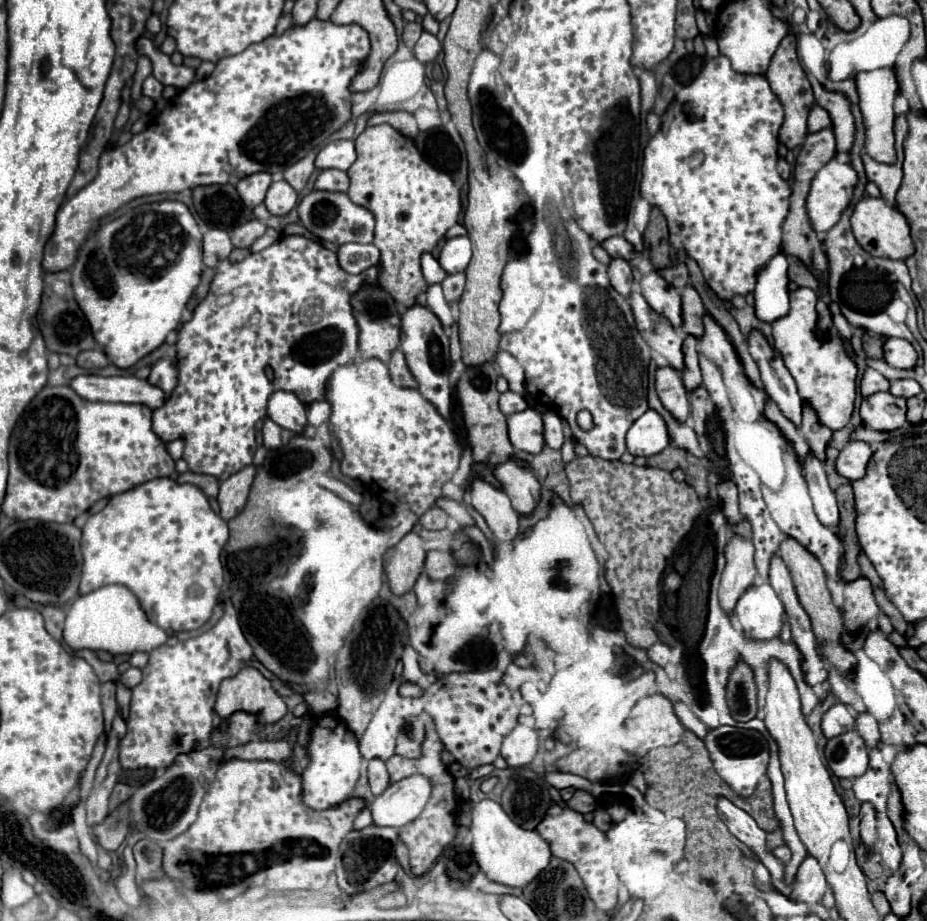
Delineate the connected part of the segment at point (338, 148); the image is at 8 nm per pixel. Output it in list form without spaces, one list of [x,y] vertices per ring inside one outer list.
[[[335,140],[329,142],[317,156],[315,166],[325,170],[325,168],[339,168],[339,170],[347,170],[351,168],[351,164],[357,160],[357,152],[355,152],[355,144],[353,140]]]

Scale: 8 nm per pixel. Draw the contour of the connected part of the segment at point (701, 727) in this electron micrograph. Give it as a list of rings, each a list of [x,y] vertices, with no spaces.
[[[675,702],[675,712],[677,712],[677,716],[679,716],[679,720],[681,720],[681,724],[687,728],[687,730],[691,730],[691,732],[695,732],[699,738],[705,738],[705,734],[707,734],[707,726],[683,704],[683,702]]]

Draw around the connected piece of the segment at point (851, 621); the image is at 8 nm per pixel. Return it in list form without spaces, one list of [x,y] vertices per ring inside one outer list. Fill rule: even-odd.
[[[859,576],[853,582],[845,582],[845,602],[843,602],[843,620],[845,628],[857,632],[867,620],[879,614],[875,602],[873,586],[865,576]]]

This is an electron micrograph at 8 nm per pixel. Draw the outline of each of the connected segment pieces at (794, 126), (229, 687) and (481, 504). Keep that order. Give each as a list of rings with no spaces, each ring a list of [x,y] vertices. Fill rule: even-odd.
[[[787,34],[775,56],[771,58],[771,64],[769,64],[769,70],[765,72],[765,78],[769,80],[769,86],[771,90],[777,94],[779,102],[783,104],[785,108],[785,122],[779,130],[779,140],[787,146],[787,148],[797,148],[803,144],[805,136],[807,136],[807,116],[809,116],[809,110],[813,108],[815,104],[815,98],[813,98],[813,90],[811,90],[811,84],[809,84],[809,78],[799,62],[799,56],[797,56],[797,38],[795,34]]]
[[[245,666],[235,676],[223,680],[215,702],[215,712],[221,718],[227,718],[237,710],[259,714],[261,722],[273,724],[287,714],[287,704],[273,690],[269,678],[257,668]]]
[[[475,480],[469,492],[469,504],[485,518],[499,542],[511,542],[519,536],[519,514],[513,510],[505,492],[483,480]]]

